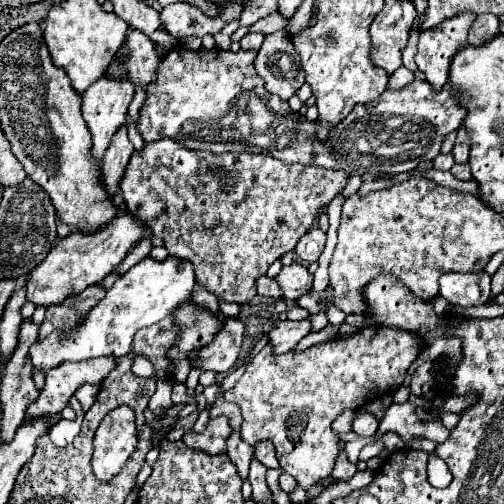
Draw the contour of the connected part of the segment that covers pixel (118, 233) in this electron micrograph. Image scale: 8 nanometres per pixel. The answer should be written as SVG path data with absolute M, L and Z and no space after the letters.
M119 210L119 214L103 230L87 236L81 232L69 234L67 238L59 240L57 246L51 248L47 258L27 276L27 302L33 302L35 306L53 306L65 302L69 296L83 292L87 286L99 284L117 268L117 264L127 256L129 248L135 246L143 238L143 234L145 226L127 210Z

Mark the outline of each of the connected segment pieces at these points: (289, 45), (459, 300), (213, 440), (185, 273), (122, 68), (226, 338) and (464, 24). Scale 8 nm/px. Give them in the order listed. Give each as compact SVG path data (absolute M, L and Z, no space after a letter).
M285 30L265 36L265 42L255 60L257 74L265 80L265 88L271 94L289 100L305 82L305 74L299 62L299 54Z
M449 272L441 276L441 296L453 306L481 306L487 304L491 292L491 276L487 272L457 274Z
M217 416L217 418L209 418L203 432L189 430L183 436L183 442L187 446L191 446L193 450L201 450L201 452L207 452L207 454L215 456L215 454L225 452L229 434L231 434L229 418L227 416Z
M149 256L143 258L107 290L105 298L95 308L91 308L89 314L83 320L79 320L75 328L55 330L47 338L37 340L29 346L29 360L33 364L33 372L37 370L45 372L63 362L77 362L99 356L119 358L129 354L135 332L169 316L175 310L175 306L179 306L179 286L183 304L189 298L193 284L195 284L195 274L193 274L193 264L189 260L167 258L163 262L157 262Z
M131 30L127 34L127 62L115 62L111 66L113 76L129 74L135 86L149 86L155 80L155 70L159 64L159 54L155 52L153 42L139 30Z
M225 318L225 326L215 336L215 340L195 354L195 366L199 370L227 372L239 356L243 330L245 328L237 318Z
M465 12L445 20L433 30L421 32L415 62L419 66L421 60L419 70L425 74L425 80L431 84L433 90L445 86L451 58L467 44L467 30L473 24L473 20L475 14Z

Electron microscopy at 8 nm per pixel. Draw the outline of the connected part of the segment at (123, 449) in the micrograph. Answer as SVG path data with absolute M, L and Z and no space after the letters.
M129 406L111 410L93 438L93 472L101 482L109 482L119 474L127 458L137 446L135 414Z

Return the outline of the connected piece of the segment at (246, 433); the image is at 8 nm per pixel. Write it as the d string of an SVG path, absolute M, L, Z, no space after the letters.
M379 324L365 326L347 340L321 342L299 354L287 352L275 356L271 346L265 346L251 358L243 376L223 396L241 408L243 442L255 446L261 440L271 440L281 468L307 490L331 476L339 454L339 438L331 428L333 420L345 408L359 410L363 404L395 392L423 346L423 340L415 332Z

